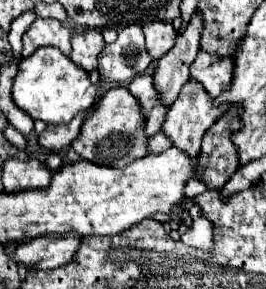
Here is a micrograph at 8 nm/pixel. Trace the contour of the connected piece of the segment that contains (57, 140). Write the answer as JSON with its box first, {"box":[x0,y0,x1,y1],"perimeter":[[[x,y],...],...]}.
{"box":[39,113,87,153],"perimeter":[[[87,113],[77,115],[73,121],[69,123],[61,123],[61,125],[47,125],[47,129],[39,135],[39,145],[49,149],[51,153],[61,153],[61,149],[69,147],[71,141],[75,139],[75,135],[79,135],[79,127],[81,121],[85,119]]]}

